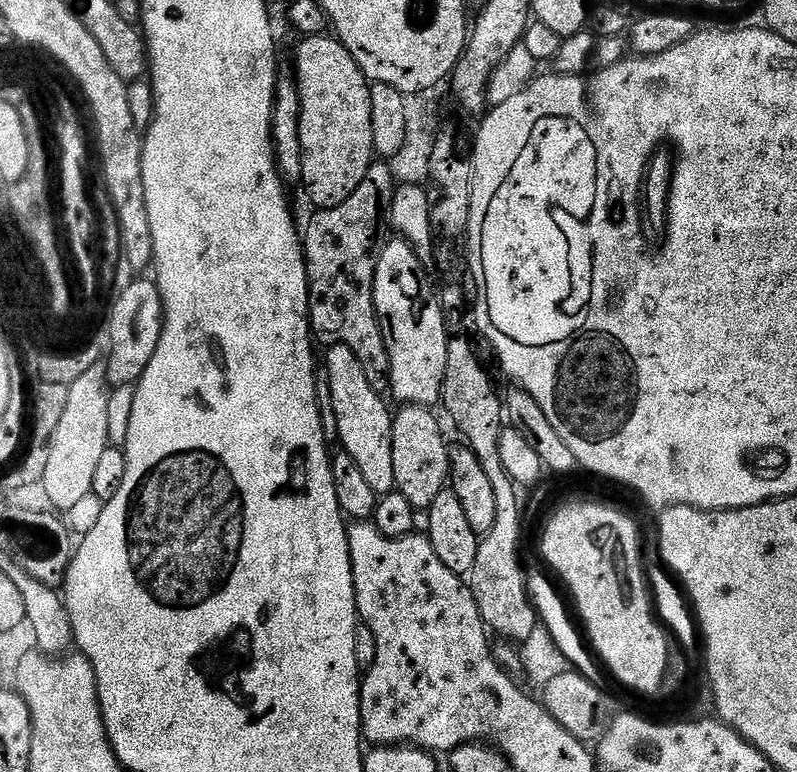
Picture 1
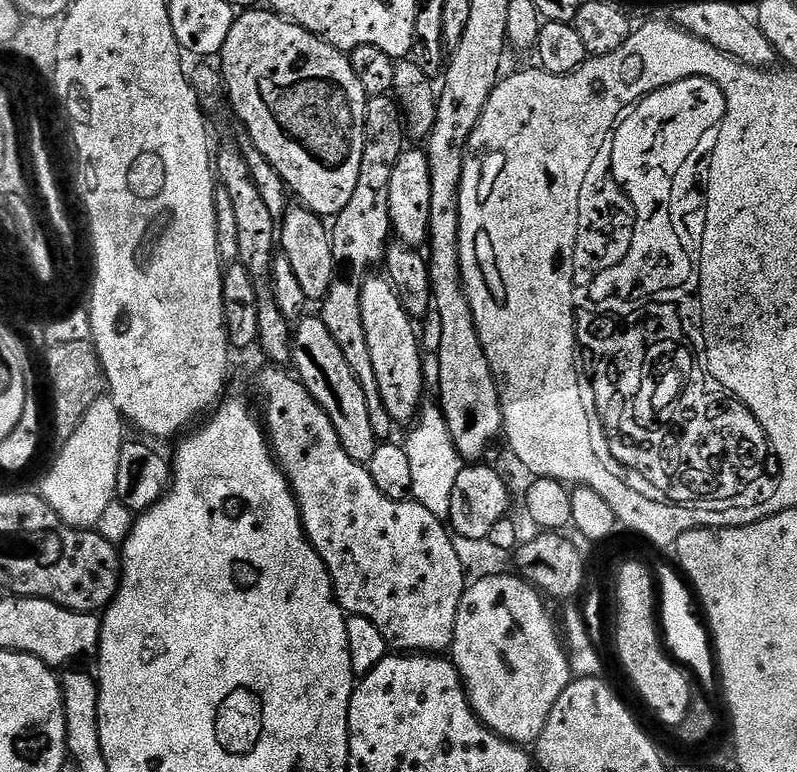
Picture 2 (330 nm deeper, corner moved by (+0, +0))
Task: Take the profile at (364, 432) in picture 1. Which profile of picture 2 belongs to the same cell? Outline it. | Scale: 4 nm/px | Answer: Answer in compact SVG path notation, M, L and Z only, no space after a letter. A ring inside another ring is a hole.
M305 315L295 325L292 364L295 375L306 386L308 393L316 399L318 406L322 406L322 410L326 410L342 442L342 450L346 450L346 454L350 454L354 462L367 466L370 458L374 458L374 450L378 443L374 426L370 426L370 406L366 406L366 394L358 378L350 370L346 358L342 358L338 342L330 338L330 330L326 330L319 315Z

